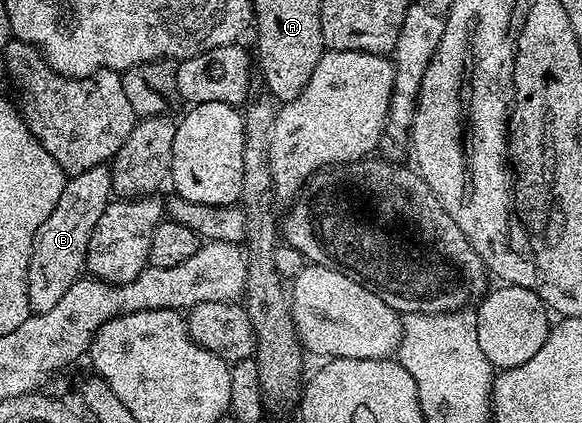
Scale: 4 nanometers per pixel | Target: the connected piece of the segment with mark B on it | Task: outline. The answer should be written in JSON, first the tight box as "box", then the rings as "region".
{"box":[28,165,113,314],"region":[[[108,165],[90,167],[90,171],[71,174],[64,182],[62,195],[50,211],[50,219],[38,227],[28,268],[28,308],[33,314],[50,311],[69,291],[70,285],[82,277],[88,260],[90,235],[98,227],[98,219],[113,200],[112,170]]]}

